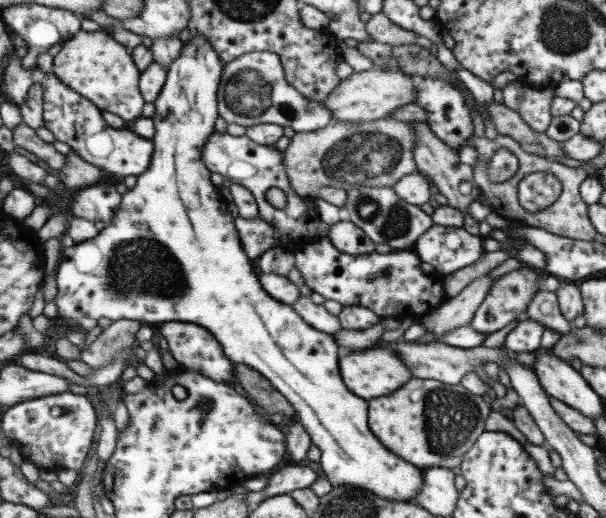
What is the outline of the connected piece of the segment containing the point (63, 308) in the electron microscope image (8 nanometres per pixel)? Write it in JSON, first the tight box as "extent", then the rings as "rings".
{"extent":[56,35,422,501],"rings":[[[191,35],[191,38],[183,43],[180,54],[177,59],[174,59],[166,68],[166,78],[162,85],[159,95],[152,103],[154,105],[154,112],[150,121],[153,123],[154,134],[152,137],[152,154],[149,160],[149,165],[145,168],[143,173],[137,176],[135,185],[131,189],[125,190],[121,198],[121,205],[113,214],[112,221],[106,224],[102,230],[97,232],[95,237],[86,239],[84,242],[74,243],[72,246],[62,248],[60,260],[56,267],[56,281],[58,293],[56,304],[59,306],[59,318],[63,318],[65,322],[73,324],[79,321],[78,317],[87,317],[94,320],[105,318],[111,320],[132,320],[133,322],[141,322],[146,325],[163,324],[166,322],[177,321],[184,323],[193,323],[203,329],[221,345],[223,355],[229,359],[230,362],[242,363],[247,365],[250,369],[257,371],[262,377],[269,381],[269,384],[281,394],[294,409],[294,420],[301,424],[305,433],[310,437],[310,443],[319,449],[319,465],[322,467],[321,473],[325,475],[325,479],[332,485],[352,485],[352,487],[360,487],[366,489],[383,497],[383,499],[391,499],[391,501],[411,501],[414,499],[420,490],[422,484],[421,469],[417,469],[414,465],[397,459],[393,453],[389,453],[367,429],[367,421],[365,421],[365,409],[367,403],[359,397],[349,393],[341,381],[338,367],[337,346],[331,335],[322,333],[311,328],[307,323],[304,323],[291,306],[281,303],[273,299],[261,286],[258,280],[259,273],[257,272],[254,260],[250,260],[243,251],[237,230],[234,226],[234,219],[227,212],[227,202],[219,194],[219,187],[211,184],[209,180],[210,171],[202,162],[201,154],[202,147],[204,147],[207,138],[213,133],[213,124],[217,120],[217,100],[216,91],[219,85],[221,70],[223,67],[222,61],[218,55],[213,51],[213,48],[200,35]]]}

